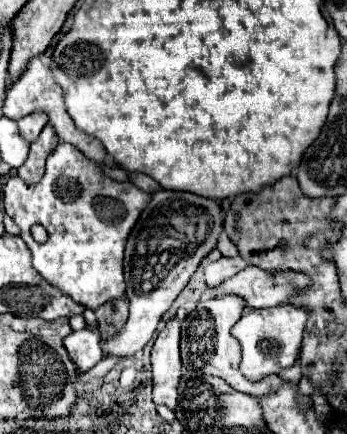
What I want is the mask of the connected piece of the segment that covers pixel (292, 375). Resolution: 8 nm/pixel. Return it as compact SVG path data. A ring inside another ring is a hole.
M298 356L294 366L290 368L282 369L280 374L278 374L283 380L298 384L301 377L301 368L300 368L300 356Z

